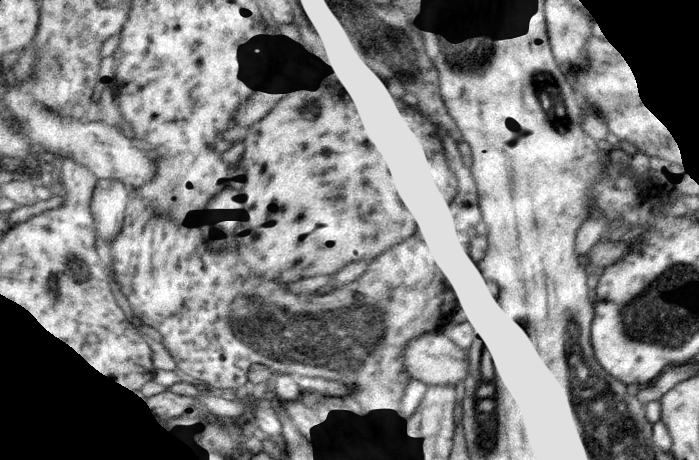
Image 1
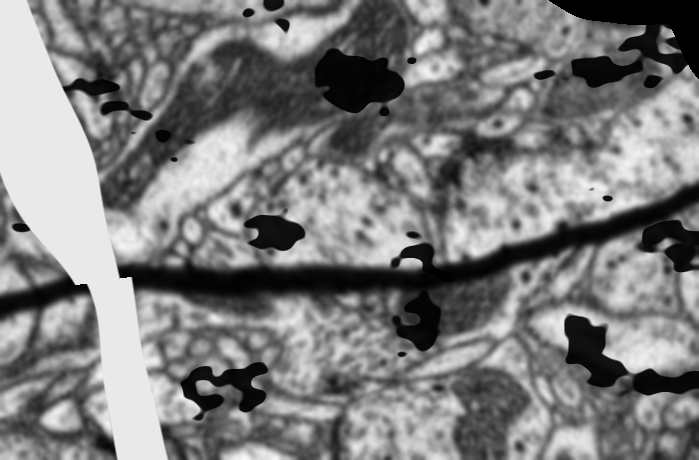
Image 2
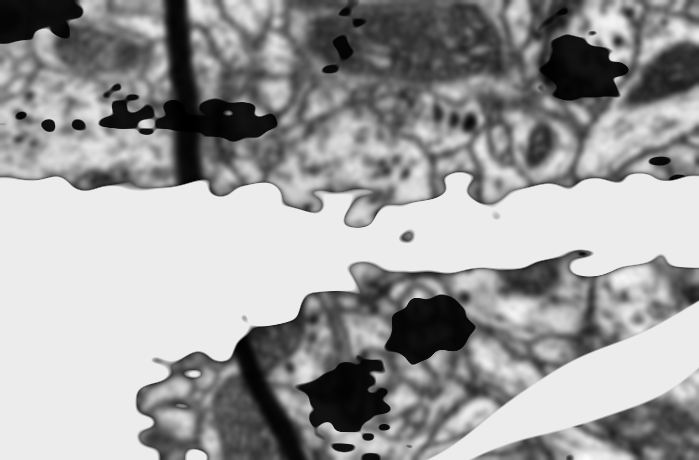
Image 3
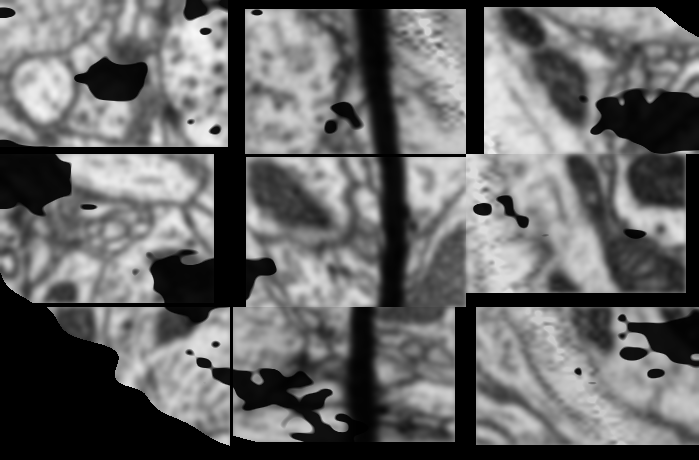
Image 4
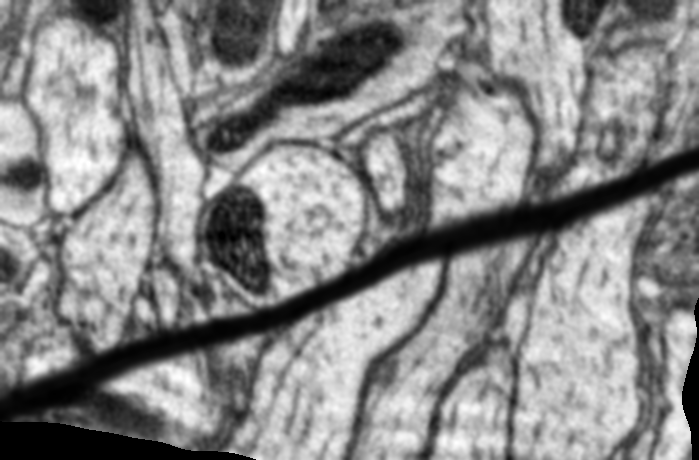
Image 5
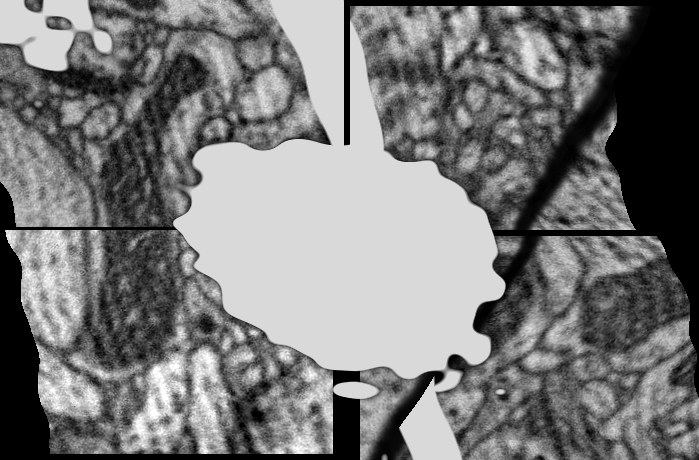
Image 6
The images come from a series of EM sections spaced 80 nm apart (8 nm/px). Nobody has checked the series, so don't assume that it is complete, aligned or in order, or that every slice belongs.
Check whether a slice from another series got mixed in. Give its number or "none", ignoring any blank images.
5

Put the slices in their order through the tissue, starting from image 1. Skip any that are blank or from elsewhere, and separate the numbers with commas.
1, 4, 2, 6, 3

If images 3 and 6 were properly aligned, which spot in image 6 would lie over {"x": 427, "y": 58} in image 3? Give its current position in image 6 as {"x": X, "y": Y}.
{"x": 157, "y": 219}

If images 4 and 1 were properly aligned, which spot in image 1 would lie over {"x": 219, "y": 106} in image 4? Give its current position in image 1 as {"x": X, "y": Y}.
{"x": 160, "y": 101}

